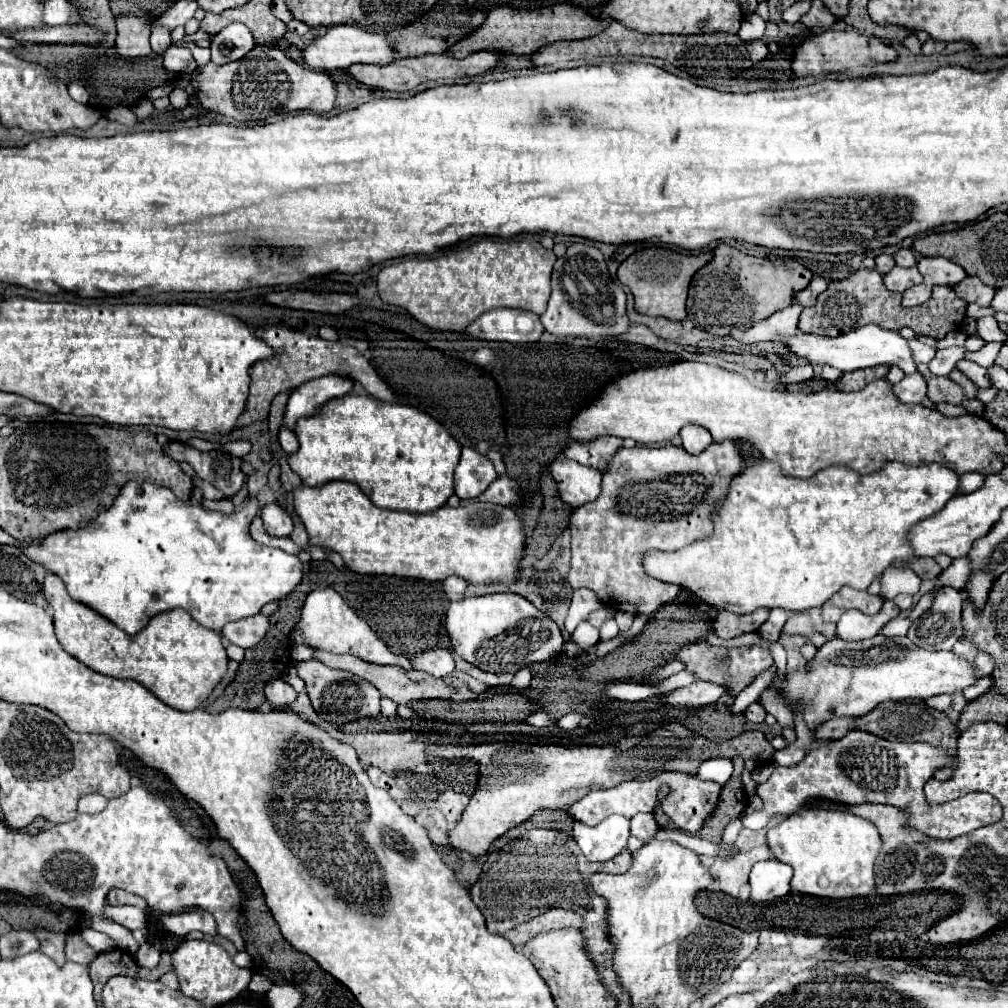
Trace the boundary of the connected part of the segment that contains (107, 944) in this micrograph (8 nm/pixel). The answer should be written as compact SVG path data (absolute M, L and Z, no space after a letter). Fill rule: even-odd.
M83 928L81 930L81 936L83 940L95 950L95 952L107 952L107 950L113 950L117 944L103 932L97 932L93 928Z

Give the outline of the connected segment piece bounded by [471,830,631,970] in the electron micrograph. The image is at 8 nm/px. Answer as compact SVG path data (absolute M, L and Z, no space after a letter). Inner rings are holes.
M529 830L525 836L495 850L483 862L483 872L471 888L471 900L483 912L487 928L503 934L519 922L519 918L535 918L547 908L567 908L579 912L585 922L581 926L589 942L591 958L605 958L603 970L613 970L615 946L607 932L607 906L605 898L593 894L589 878L595 872L622 874L631 864L631 852L623 850L609 862L589 862L581 854L577 842L561 830ZM591 894L591 896L589 896ZM531 912L531 916L529 916Z

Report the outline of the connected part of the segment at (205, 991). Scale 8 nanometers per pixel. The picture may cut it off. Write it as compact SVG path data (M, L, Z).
M185 940L173 952L173 968L181 982L181 992L199 1000L205 1006L225 1006L237 998L251 982L253 972L249 968L235 966L233 958L219 944L209 940Z

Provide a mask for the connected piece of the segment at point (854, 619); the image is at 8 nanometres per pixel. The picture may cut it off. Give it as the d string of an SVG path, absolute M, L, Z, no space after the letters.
M885 600L881 612L875 614L875 616L867 616L867 614L863 614L859 610L849 610L837 622L837 638L847 640L847 642L873 638L899 612L901 610L899 610L899 606L893 600Z

